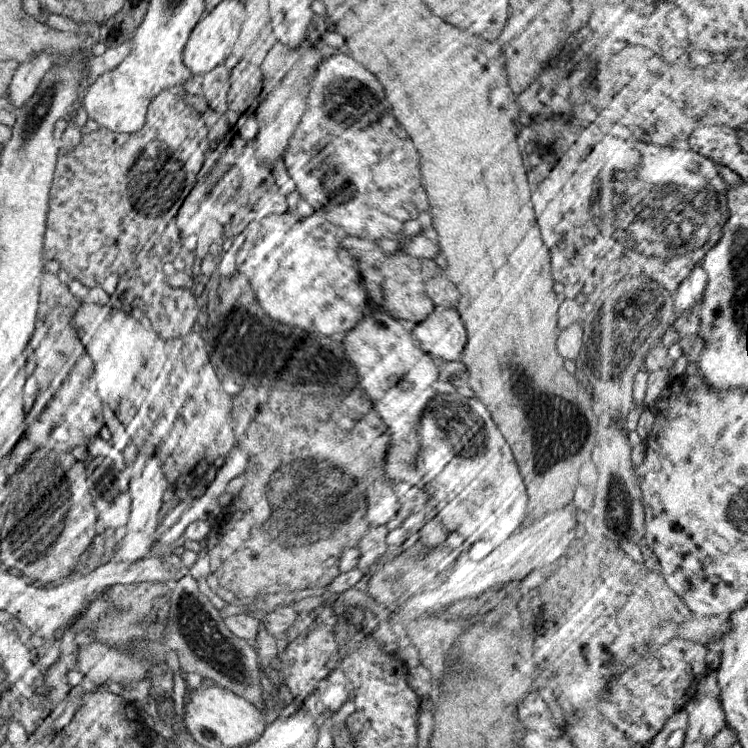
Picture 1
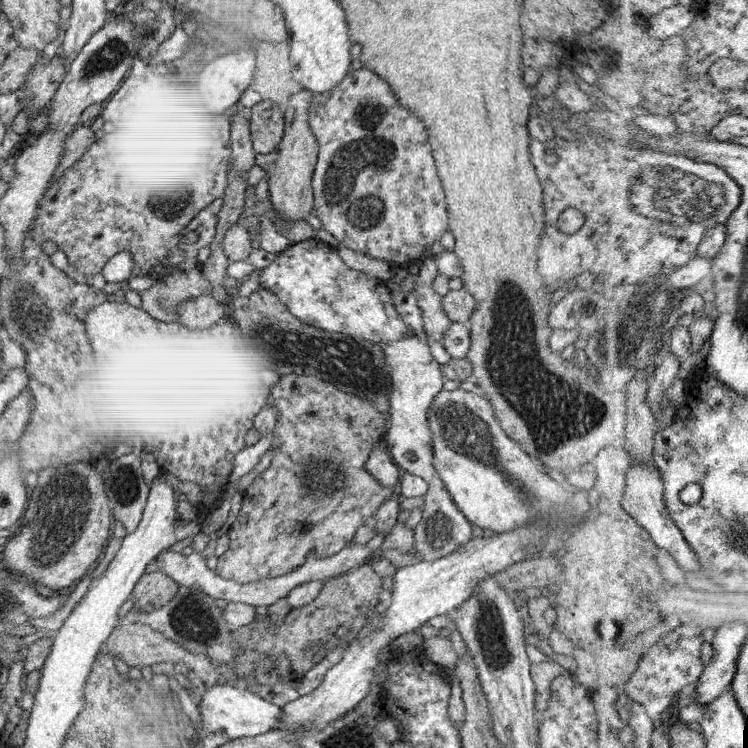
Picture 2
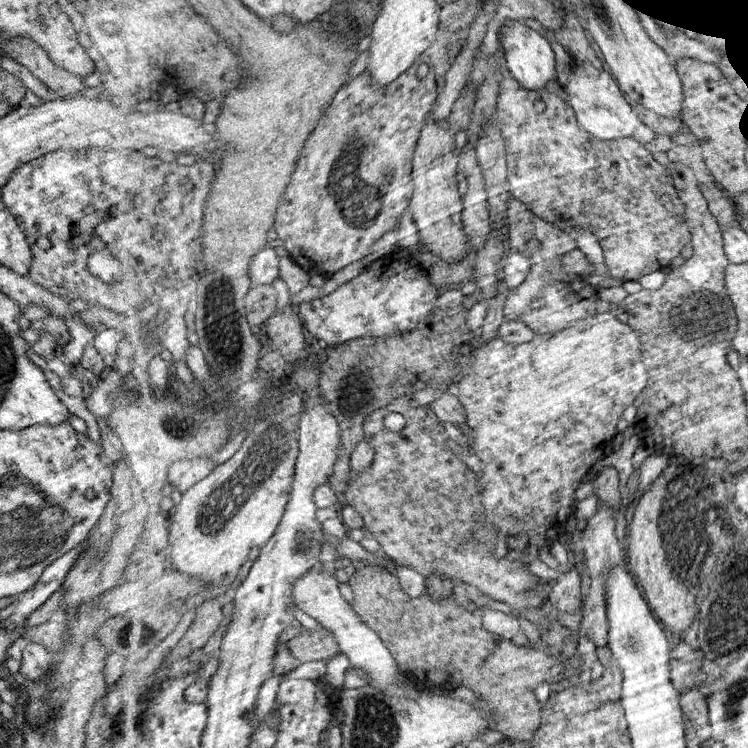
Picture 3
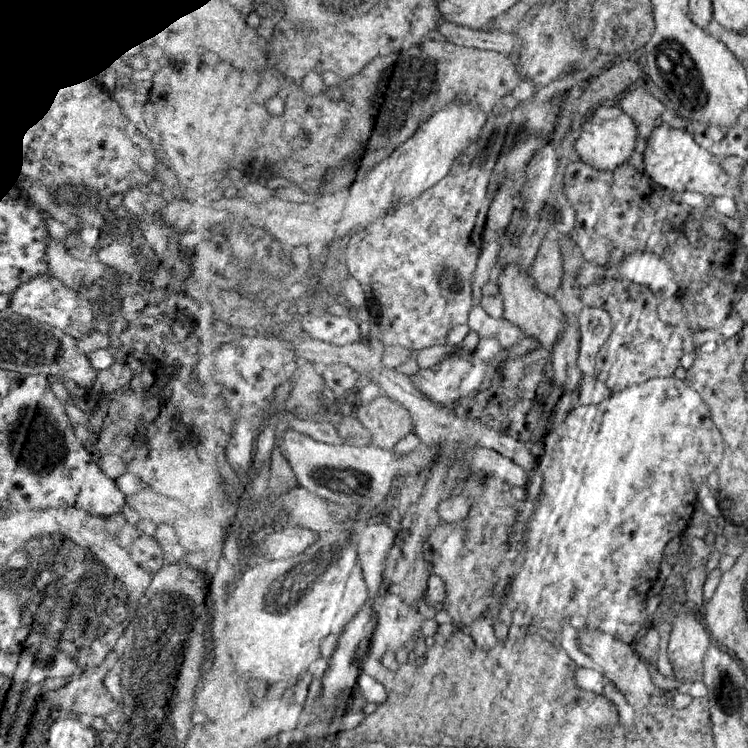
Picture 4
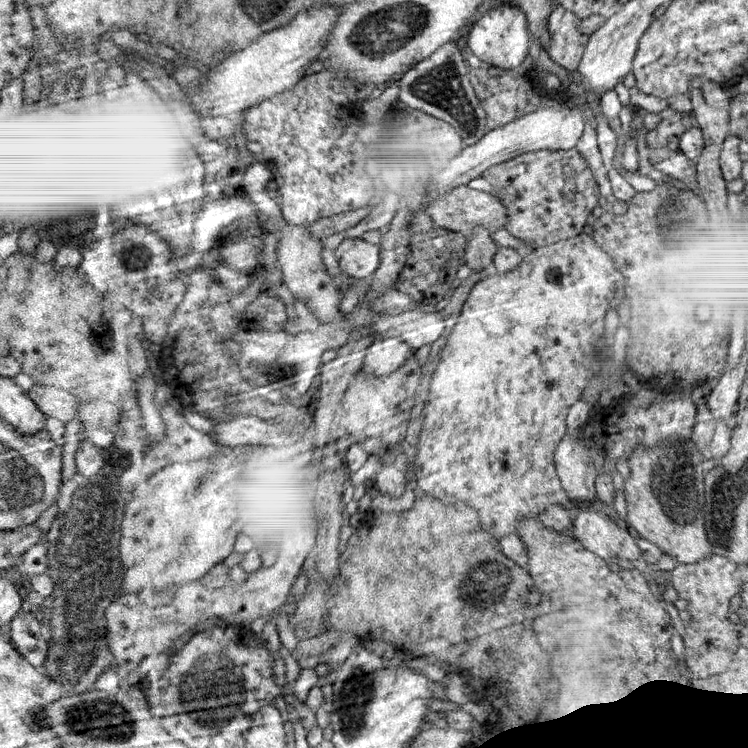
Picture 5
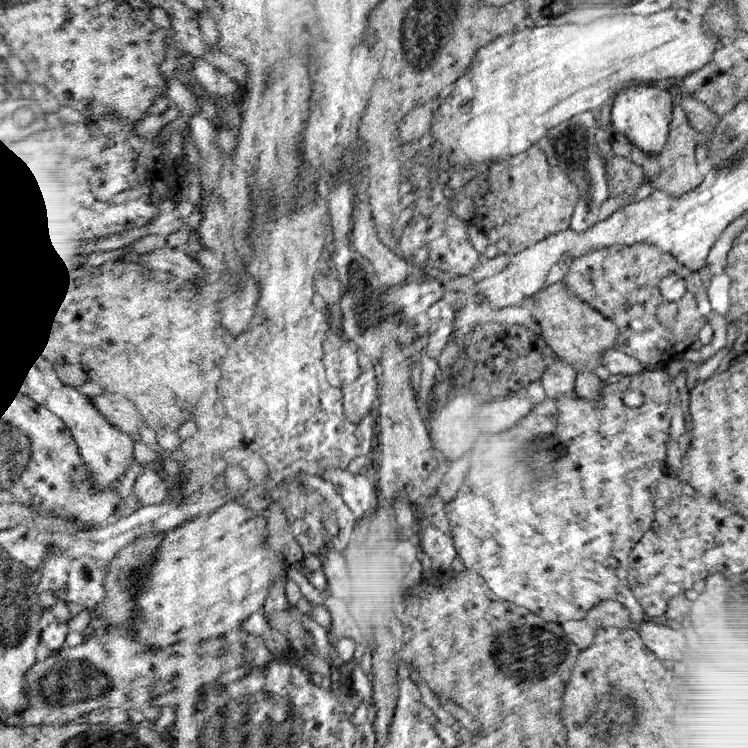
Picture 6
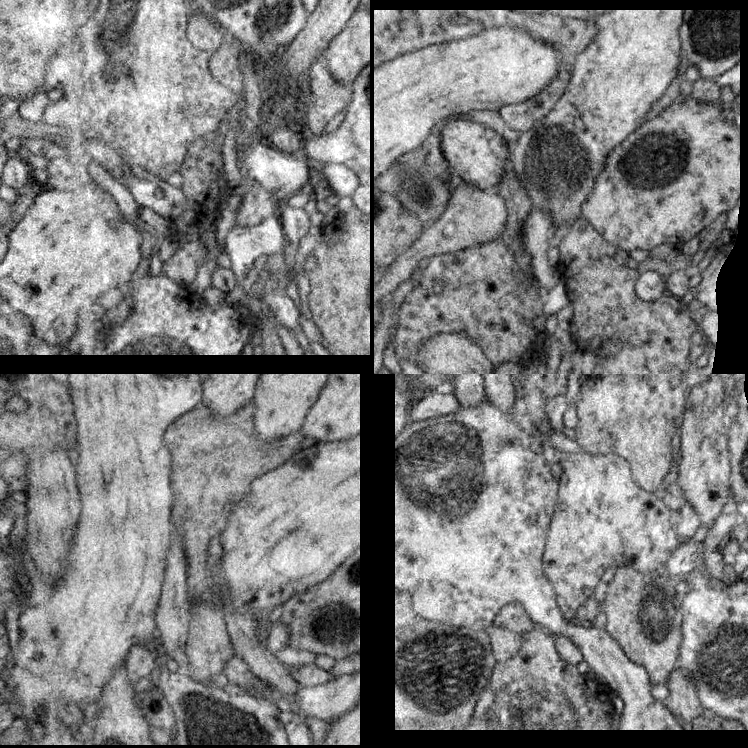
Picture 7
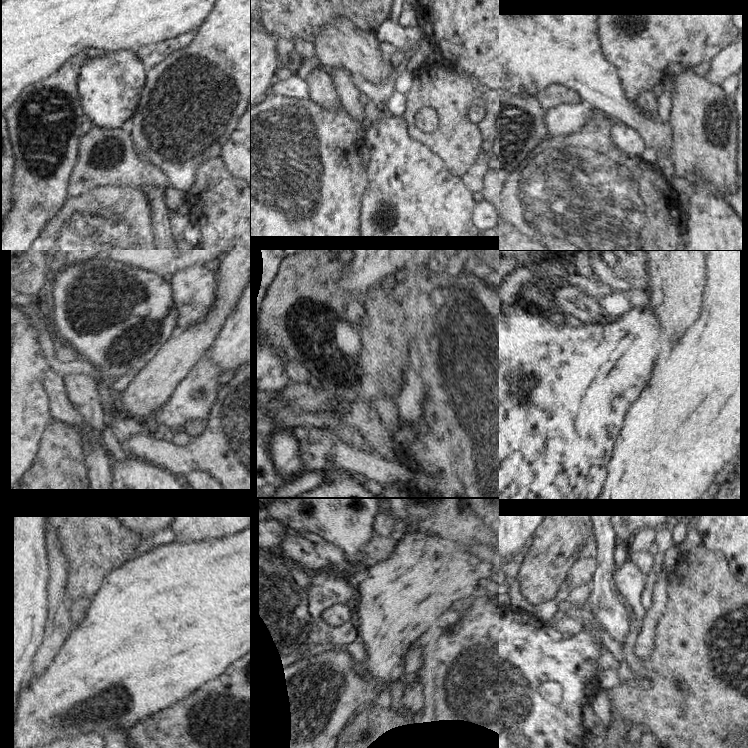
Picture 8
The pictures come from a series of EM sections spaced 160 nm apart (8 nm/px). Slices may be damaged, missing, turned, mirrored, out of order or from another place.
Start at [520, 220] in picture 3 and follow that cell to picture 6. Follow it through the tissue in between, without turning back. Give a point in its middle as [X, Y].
[627, 285]

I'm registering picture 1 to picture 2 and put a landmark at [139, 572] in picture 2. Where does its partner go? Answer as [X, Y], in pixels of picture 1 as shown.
[133, 579]

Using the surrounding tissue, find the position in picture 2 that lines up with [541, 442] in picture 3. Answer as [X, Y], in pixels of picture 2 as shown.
[209, 442]

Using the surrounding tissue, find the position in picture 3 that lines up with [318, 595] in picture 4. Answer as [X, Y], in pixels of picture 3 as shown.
[236, 514]

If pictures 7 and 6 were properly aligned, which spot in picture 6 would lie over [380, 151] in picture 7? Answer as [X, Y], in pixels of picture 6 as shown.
[559, 105]

